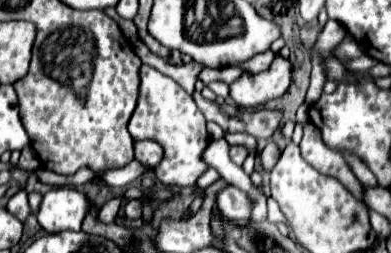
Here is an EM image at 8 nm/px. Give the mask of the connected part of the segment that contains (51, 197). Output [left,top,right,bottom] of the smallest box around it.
[37,188,89,234]

